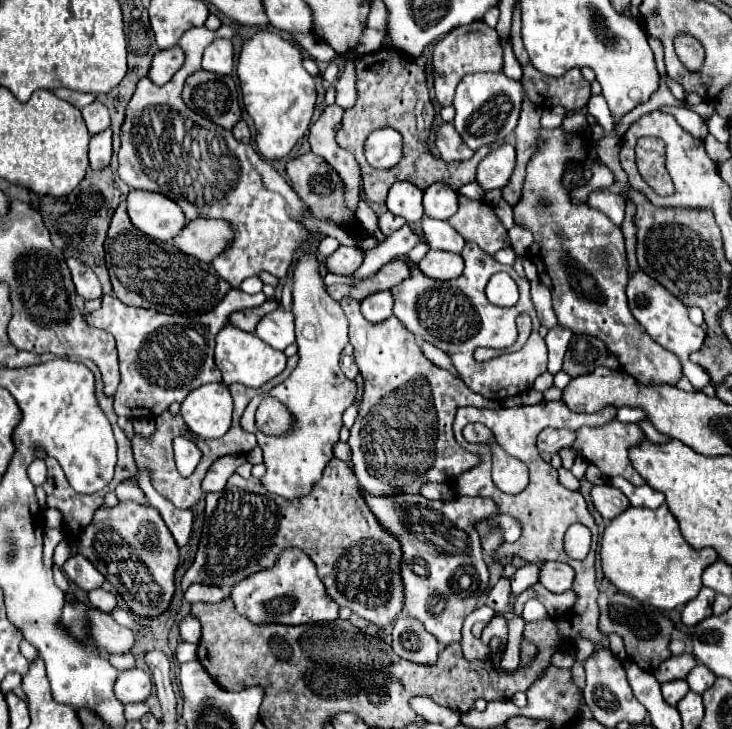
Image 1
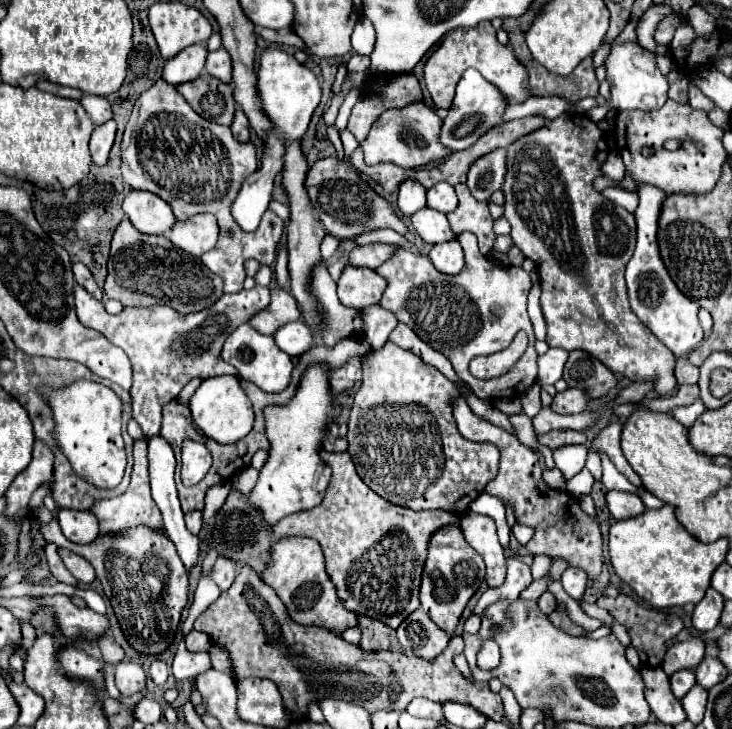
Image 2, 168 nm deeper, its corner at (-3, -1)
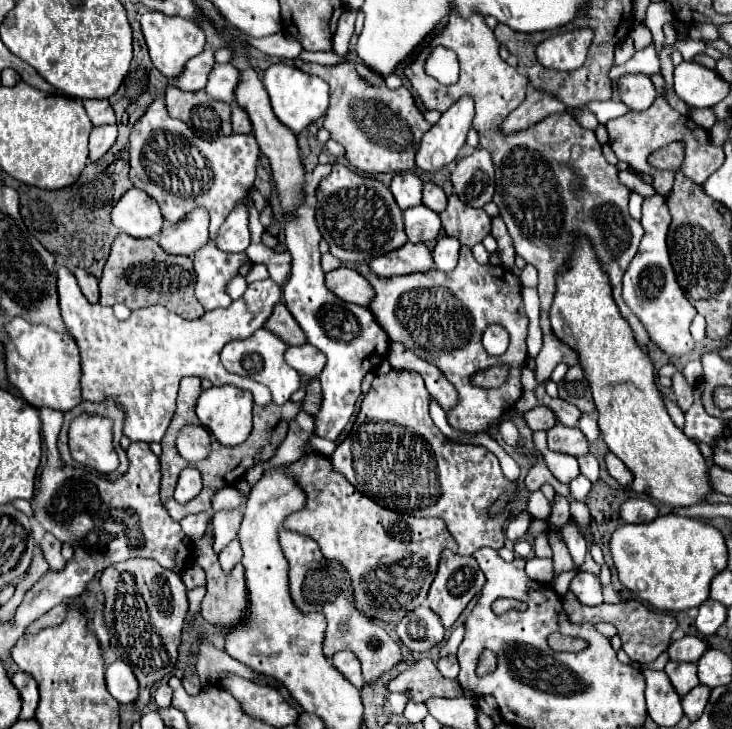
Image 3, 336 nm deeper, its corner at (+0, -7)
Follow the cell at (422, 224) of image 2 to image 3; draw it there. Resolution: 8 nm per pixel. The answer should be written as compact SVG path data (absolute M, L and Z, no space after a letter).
M419 204L417 208L409 208L405 214L405 232L411 242L429 242L437 240L441 232L439 214L429 210L427 206Z

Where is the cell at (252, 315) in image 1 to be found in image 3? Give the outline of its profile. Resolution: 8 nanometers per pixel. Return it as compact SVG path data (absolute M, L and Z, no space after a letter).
M283 302L275 304L273 314L265 322L265 328L269 332L273 332L275 336L279 336L289 346L299 346L299 344L305 344L307 342L305 340L305 334L301 332L301 326L295 322L295 318L291 316L291 312L287 310L287 306Z

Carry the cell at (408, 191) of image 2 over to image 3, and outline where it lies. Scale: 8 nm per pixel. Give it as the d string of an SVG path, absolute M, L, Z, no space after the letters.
M399 172L391 182L391 192L401 210L421 204L421 190L423 190L423 182L415 172Z

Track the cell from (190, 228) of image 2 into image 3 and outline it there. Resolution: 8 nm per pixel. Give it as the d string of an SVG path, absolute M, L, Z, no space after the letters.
M205 208L193 210L185 220L169 224L159 234L159 244L169 254L193 256L209 240L209 214Z

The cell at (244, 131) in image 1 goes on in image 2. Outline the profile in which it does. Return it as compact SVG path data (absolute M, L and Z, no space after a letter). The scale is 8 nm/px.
M236 108L236 114L234 114L234 122L232 122L232 134L240 140L240 142L248 142L250 140L250 124L248 124L248 118L246 114L242 112L242 108Z

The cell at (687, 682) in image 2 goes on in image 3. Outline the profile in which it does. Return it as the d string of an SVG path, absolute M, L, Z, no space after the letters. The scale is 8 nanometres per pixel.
M667 662L665 672L675 688L675 692L683 698L687 692L691 692L699 680L697 680L697 664L675 664Z

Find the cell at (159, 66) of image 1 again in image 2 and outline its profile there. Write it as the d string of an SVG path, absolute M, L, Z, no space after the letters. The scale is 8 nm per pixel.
M202 44L188 46L186 50L182 50L180 54L176 54L174 58L170 58L166 62L162 78L174 86L178 86L182 82L192 82L196 76L200 76L204 72L206 56L208 56L206 46L202 46Z

